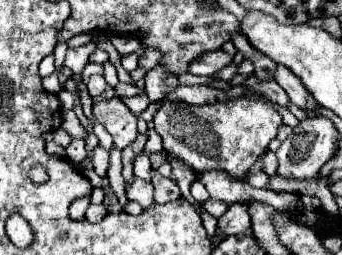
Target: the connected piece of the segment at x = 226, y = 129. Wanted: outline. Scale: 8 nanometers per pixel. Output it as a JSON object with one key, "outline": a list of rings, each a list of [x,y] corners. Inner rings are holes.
{"outline":[[[239,98],[227,104],[215,102],[205,106],[193,106],[179,100],[161,100],[161,108],[155,112],[153,124],[163,138],[163,148],[177,160],[185,162],[193,172],[223,170],[231,178],[245,182],[249,168],[267,150],[269,142],[277,136],[281,116],[271,102]]]}

